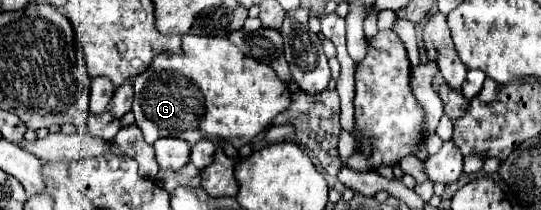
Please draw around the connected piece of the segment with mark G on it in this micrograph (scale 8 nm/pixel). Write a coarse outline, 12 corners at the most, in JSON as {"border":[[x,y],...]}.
{"border":[[185,34],[133,78],[135,124],[241,148],[289,86],[229,38]]}

